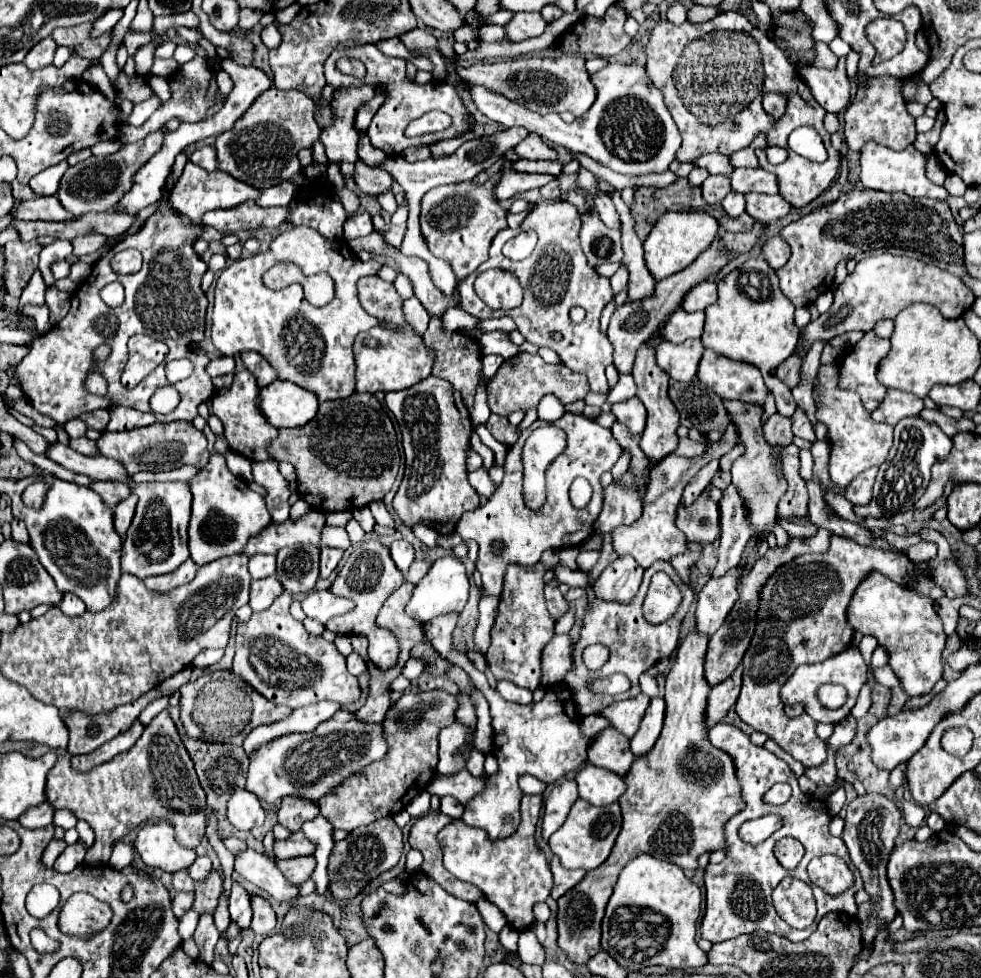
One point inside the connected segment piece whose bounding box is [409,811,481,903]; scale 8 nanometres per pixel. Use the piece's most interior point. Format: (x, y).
(423, 837)

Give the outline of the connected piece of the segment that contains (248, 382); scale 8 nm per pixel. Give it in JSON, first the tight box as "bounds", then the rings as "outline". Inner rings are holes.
{"bounds":[211,369,277,461],"outline":[[[247,369],[239,371],[239,373],[235,373],[235,379],[233,379],[231,387],[221,389],[211,399],[211,411],[221,419],[223,429],[225,429],[225,439],[229,441],[229,447],[233,451],[241,453],[247,459],[263,461],[263,459],[269,459],[265,447],[273,437],[277,437],[277,427],[269,425],[269,421],[261,413],[257,395],[259,395],[259,387],[255,383],[255,377]]]}

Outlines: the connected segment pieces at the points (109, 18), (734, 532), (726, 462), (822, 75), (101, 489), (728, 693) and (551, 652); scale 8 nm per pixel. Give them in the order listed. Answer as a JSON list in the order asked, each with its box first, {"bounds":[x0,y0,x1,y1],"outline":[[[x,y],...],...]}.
[{"bounds":[91,9,123,38],"outline":[[[111,9],[93,24],[91,38],[97,38],[100,35],[110,31],[123,16],[123,9]]]},{"bounds":[713,485,751,575],"outline":[[[729,485],[719,501],[721,511],[721,547],[719,547],[719,561],[713,575],[723,575],[727,569],[735,567],[743,555],[745,545],[749,543],[751,529],[747,525],[745,507],[741,505],[741,497],[733,485]]]},{"bounds":[721,443,745,471],"outline":[[[737,443],[737,447],[735,447],[733,451],[729,451],[727,455],[723,455],[723,457],[721,457],[721,471],[731,471],[731,465],[733,465],[733,461],[735,461],[735,459],[739,459],[743,451],[745,451],[745,447]]]},{"bounds":[801,59,849,113],"outline":[[[839,59],[837,69],[801,69],[801,79],[809,85],[817,103],[831,113],[839,113],[849,103],[849,77],[845,73],[845,61]]]},{"bounds":[89,481,129,509],"outline":[[[93,481],[89,483],[89,487],[101,497],[105,499],[105,505],[109,505],[111,509],[129,495],[129,489],[125,487],[125,483],[115,483],[115,481]]]},{"bounds":[705,665,743,729],"outline":[[[739,665],[735,669],[735,673],[729,677],[729,681],[723,681],[721,685],[711,687],[709,699],[707,699],[707,709],[705,709],[707,729],[717,725],[719,721],[723,721],[723,717],[727,715],[731,705],[735,705],[735,701],[739,697],[739,689],[741,689],[741,671],[743,671],[743,667]]]},{"bounds":[541,635,571,687],"outline":[[[557,635],[545,645],[541,655],[541,687],[551,687],[563,681],[563,675],[571,669],[571,639],[569,635]]]}]

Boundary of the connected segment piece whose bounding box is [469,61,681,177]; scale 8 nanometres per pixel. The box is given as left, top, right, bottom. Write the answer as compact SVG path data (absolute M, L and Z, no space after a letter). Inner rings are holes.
M611 61L605 69L593 73L591 79L597 87L597 99L591 105L589 113L577 117L573 123L565 123L557 113L549 113L545 117L533 113L523 105L517 105L503 95L491 93L489 89L479 85L469 85L469 93L477 109L489 119L505 127L525 127L527 131L545 137L545 141L567 147L571 153L583 153L595 159L615 173L639 177L655 171L667 171L675 161L675 153L681 145L681 135L667 111L667 105L663 103L661 91L649 81L645 67L639 63L621 65Z

